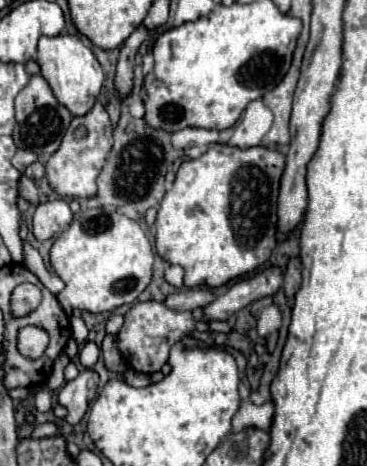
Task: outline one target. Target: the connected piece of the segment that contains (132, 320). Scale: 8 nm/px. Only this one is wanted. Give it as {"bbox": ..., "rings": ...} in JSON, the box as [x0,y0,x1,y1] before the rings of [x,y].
{"bbox":[118,302,194,374],"rings":[[[140,302],[134,304],[128,312],[126,312],[126,320],[122,330],[118,332],[118,348],[124,356],[124,360],[136,370],[136,372],[144,372],[144,374],[152,374],[158,372],[166,360],[168,360],[168,352],[170,348],[186,334],[190,334],[194,330],[194,318],[192,312],[184,310],[184,312],[174,312],[170,310],[166,304],[160,302]]]}

